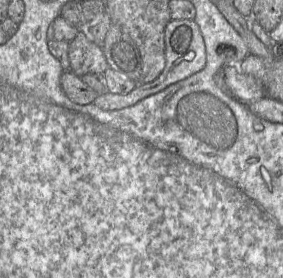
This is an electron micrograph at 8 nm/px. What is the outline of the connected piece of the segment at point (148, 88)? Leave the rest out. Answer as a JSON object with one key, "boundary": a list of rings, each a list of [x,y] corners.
{"boundary":[[[172,19],[168,22],[165,27],[165,59],[165,68],[154,81],[138,83],[137,87],[128,94],[112,94],[107,91],[99,94],[93,103],[103,110],[118,110],[129,107],[200,72],[206,65],[206,48],[200,28],[194,20]]]}

